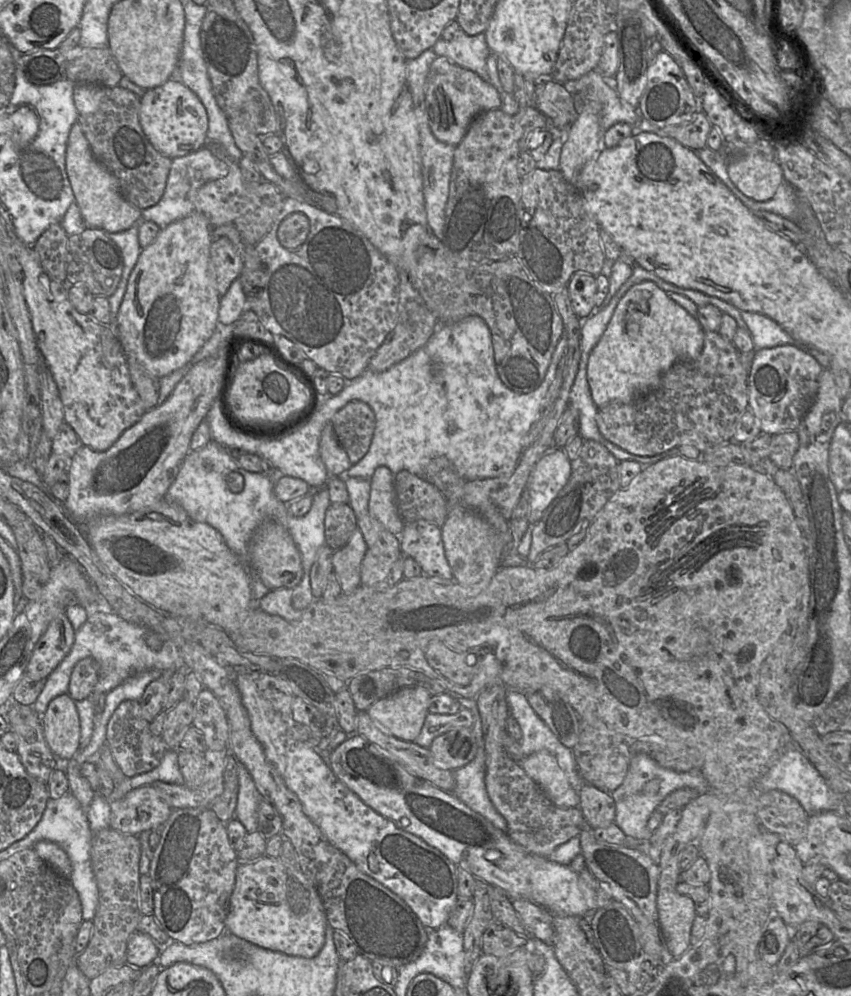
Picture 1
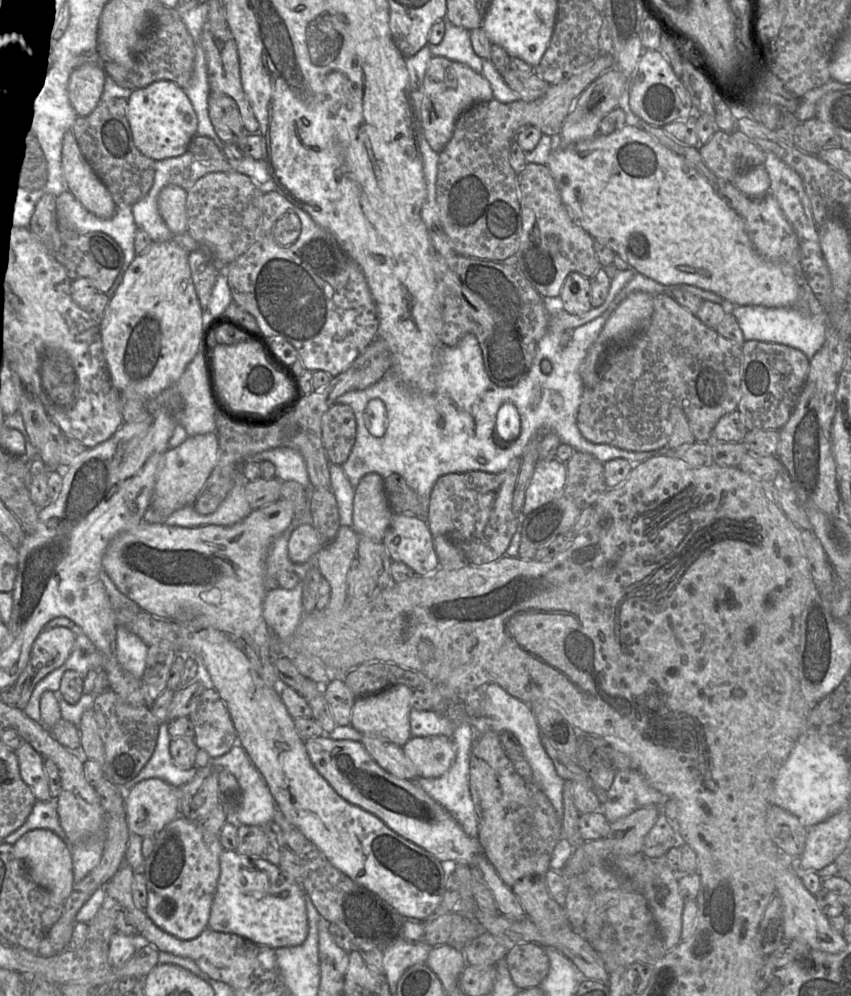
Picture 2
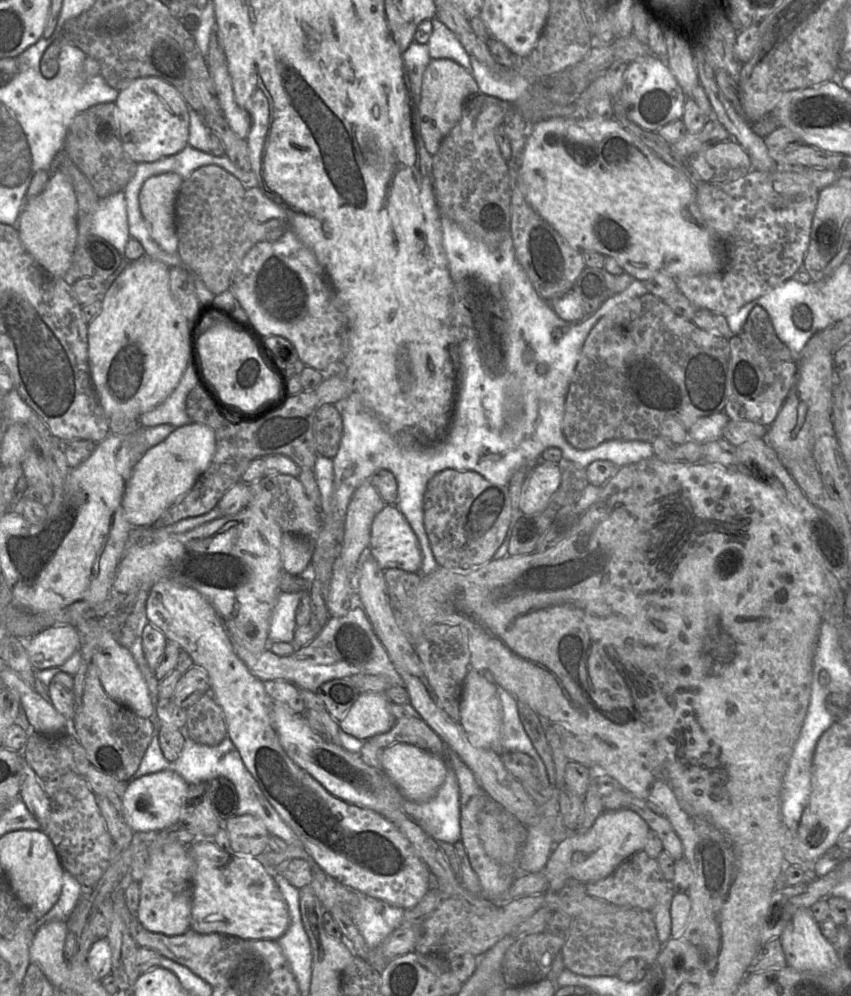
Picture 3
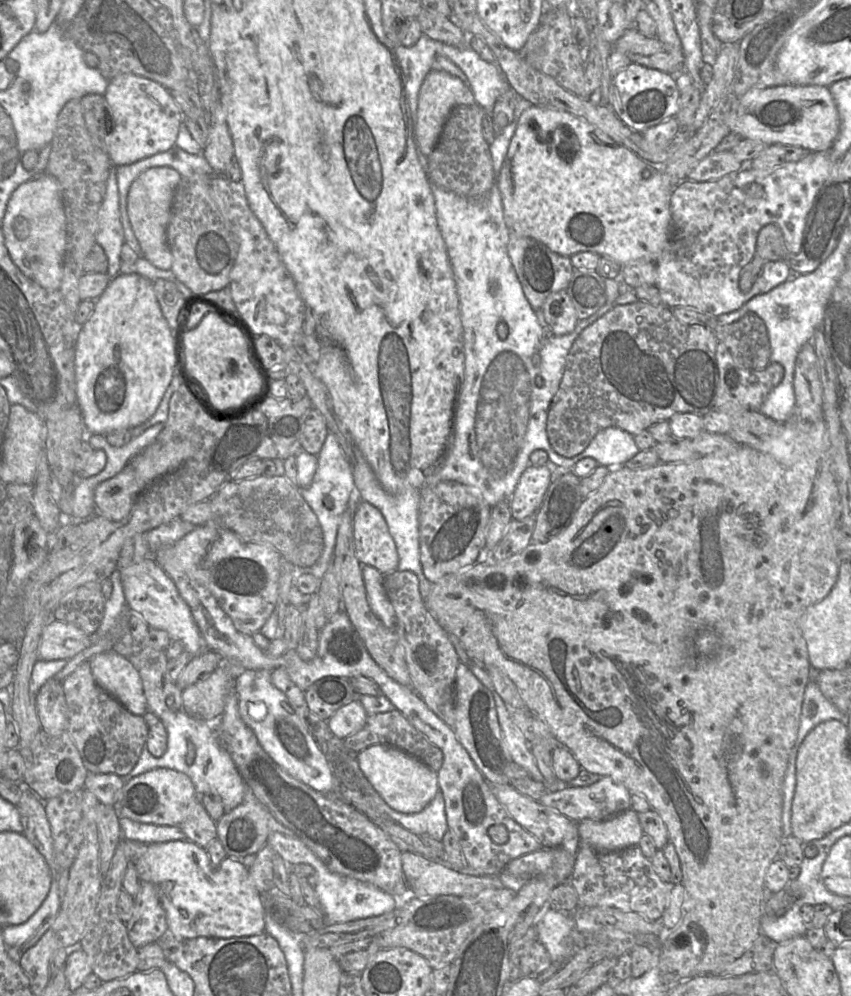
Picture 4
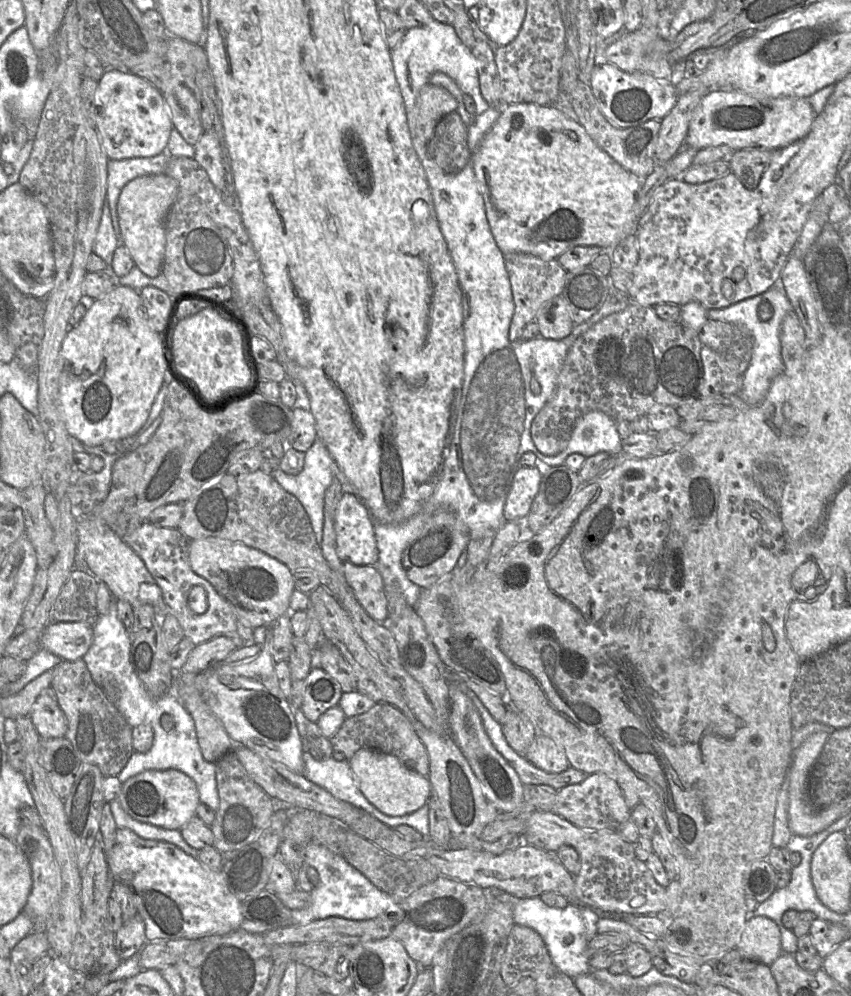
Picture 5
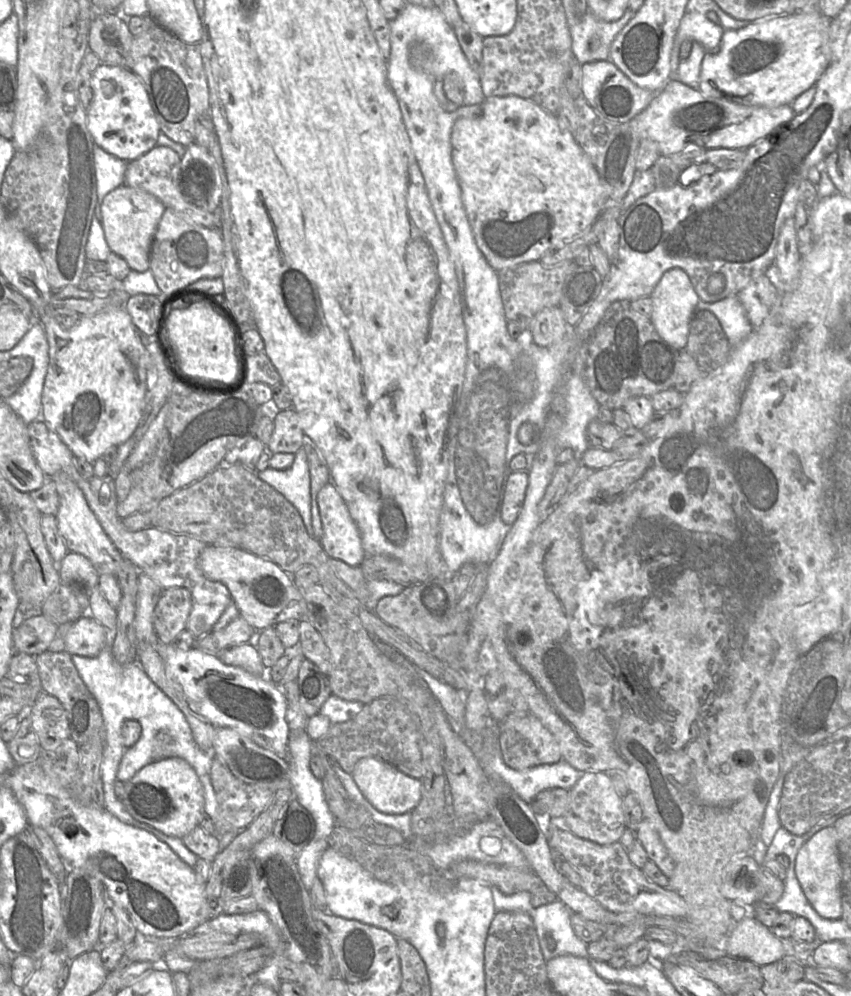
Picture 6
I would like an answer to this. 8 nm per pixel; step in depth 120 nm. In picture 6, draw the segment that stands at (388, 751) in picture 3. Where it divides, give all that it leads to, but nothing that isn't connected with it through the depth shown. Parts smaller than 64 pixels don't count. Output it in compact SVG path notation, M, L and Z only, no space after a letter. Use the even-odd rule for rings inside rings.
M365 757L358 761L352 777L367 800L380 812L404 814L411 812L422 797L422 780L404 774L393 765L375 757Z

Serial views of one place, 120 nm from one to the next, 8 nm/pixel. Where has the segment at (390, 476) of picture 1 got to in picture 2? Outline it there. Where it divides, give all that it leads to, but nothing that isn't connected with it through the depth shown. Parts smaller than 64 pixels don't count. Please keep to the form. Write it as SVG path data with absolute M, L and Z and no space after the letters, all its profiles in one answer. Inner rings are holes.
M377 473L365 475L355 489L352 524L354 531L359 537L367 537L375 542L381 542L393 514L384 489L384 478Z

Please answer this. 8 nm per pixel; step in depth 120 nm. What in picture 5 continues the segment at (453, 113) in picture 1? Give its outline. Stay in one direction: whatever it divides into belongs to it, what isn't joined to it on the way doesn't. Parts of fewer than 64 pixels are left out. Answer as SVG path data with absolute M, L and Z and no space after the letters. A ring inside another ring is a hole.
M427 84L419 97L419 110L417 117L417 134L426 143L434 132L438 121L446 114L456 111L457 100L451 93L440 86Z

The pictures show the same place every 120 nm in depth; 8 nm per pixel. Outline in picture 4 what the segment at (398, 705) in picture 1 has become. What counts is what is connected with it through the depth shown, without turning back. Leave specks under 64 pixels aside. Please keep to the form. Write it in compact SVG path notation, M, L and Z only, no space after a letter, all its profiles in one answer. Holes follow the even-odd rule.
M356 697L340 707L327 720L327 725L336 737L344 739L360 731L366 724L367 718L367 712Z

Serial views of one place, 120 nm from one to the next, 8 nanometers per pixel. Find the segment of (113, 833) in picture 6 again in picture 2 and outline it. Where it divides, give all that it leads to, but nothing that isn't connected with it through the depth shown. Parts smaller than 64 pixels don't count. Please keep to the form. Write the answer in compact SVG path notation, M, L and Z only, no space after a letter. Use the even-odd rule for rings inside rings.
M224 850L219 858L220 874L211 905L208 929L236 934L255 944L272 949L301 945L308 935L306 894L300 883L289 878L280 868L264 857L242 856L236 851Z

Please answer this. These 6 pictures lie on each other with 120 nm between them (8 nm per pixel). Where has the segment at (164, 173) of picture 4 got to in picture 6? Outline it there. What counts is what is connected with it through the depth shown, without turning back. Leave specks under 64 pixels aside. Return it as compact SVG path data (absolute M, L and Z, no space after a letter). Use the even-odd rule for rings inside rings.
M126 184L110 191L101 203L101 224L110 250L121 256L130 269L146 271L150 266L150 250L165 205L154 195Z

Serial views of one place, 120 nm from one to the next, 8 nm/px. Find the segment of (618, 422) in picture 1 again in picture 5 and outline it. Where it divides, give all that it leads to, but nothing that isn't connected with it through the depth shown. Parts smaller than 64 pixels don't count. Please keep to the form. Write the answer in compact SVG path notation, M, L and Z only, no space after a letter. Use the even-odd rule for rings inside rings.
M630 303L624 310L613 313L594 324L580 335L570 347L553 395L537 413L531 426L531 434L538 450L548 456L564 451L576 422L591 411L600 411L614 421L631 422L636 417L647 416L656 406L676 408L682 403L705 399L705 369L698 332L684 327L680 322L659 318L653 307Z

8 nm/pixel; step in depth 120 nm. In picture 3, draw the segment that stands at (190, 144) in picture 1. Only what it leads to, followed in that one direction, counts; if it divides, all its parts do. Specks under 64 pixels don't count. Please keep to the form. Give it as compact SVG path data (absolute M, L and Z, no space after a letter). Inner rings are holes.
M142 77L118 91L115 105L118 109L122 147L134 162L155 162L189 146L190 107L174 86L157 77Z

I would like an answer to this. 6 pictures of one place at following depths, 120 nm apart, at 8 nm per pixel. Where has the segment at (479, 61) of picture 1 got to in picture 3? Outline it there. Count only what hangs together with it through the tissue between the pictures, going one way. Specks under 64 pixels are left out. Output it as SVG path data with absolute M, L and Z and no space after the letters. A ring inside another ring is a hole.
M436 18L432 19L432 33L427 45L431 59L451 59L471 73L471 56L458 36Z

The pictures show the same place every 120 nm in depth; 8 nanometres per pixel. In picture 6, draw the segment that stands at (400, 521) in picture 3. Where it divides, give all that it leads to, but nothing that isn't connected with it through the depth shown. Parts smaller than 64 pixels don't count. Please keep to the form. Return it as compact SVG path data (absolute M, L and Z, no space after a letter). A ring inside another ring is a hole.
M332 482L320 489L317 501L323 525L321 546L330 558L360 566L366 557L361 534L345 500Z

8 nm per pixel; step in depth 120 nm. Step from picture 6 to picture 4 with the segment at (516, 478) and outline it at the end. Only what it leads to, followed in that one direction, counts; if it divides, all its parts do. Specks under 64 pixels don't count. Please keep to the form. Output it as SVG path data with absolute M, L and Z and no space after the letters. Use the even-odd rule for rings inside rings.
M529 465L522 473L510 499L513 519L524 519L536 514L551 483L546 465Z

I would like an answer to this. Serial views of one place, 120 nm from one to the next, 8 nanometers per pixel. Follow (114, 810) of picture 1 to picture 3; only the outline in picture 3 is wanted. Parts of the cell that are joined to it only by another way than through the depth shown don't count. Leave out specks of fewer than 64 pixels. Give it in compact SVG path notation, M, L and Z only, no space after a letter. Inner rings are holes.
M172 771L152 773L129 783L121 793L126 823L136 833L157 833L171 827L183 813L188 786L180 775Z

